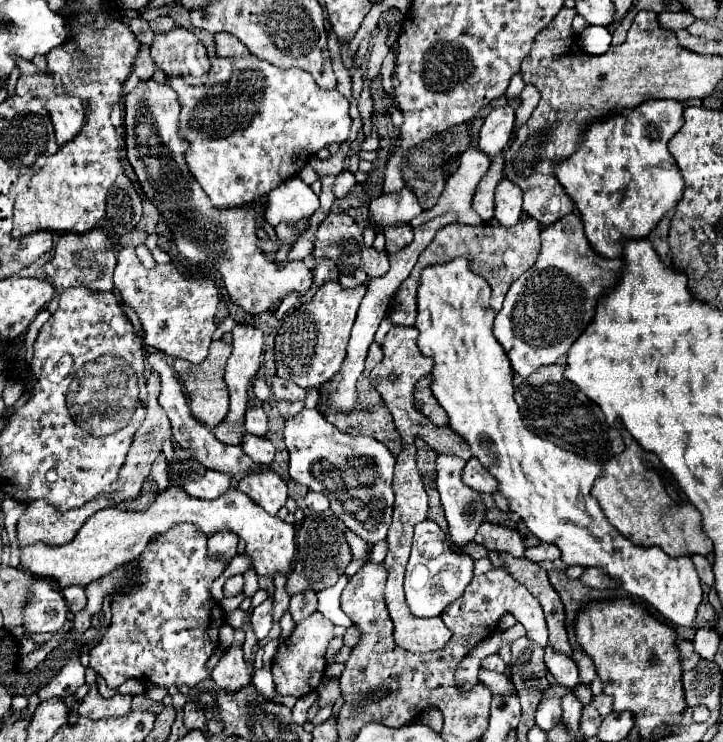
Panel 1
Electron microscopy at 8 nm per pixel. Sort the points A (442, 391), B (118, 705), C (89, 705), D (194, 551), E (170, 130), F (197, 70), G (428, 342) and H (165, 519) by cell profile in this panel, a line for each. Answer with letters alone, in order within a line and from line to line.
A G
B C
D
E
F
H

